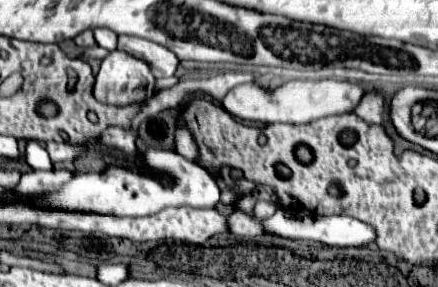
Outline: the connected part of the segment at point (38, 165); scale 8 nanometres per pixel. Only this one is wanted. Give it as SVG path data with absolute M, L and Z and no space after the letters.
M28 140L24 152L26 152L26 162L34 170L52 170L52 162L50 162L50 156L48 156L44 144L40 144L36 140Z

